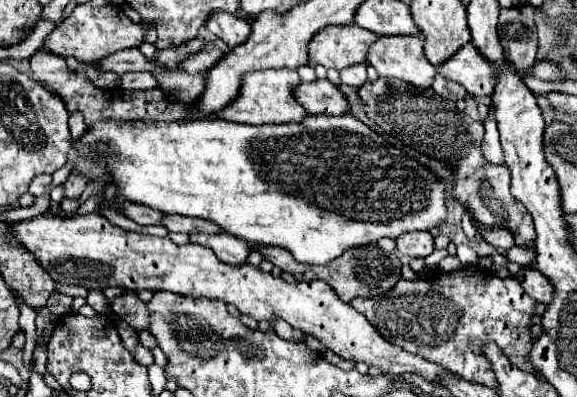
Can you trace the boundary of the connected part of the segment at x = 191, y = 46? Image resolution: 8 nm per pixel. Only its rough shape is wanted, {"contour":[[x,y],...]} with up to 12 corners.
{"contour":[[194,38],[178,48],[158,50],[156,62],[174,68],[198,52],[204,38]]}

